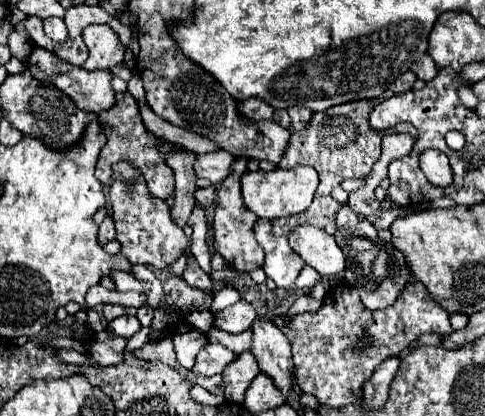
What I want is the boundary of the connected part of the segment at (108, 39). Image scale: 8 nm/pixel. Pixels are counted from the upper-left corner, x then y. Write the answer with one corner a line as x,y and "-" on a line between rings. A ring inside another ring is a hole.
90,24
82,32
82,38
90,50
90,56
84,62
86,70
108,70
124,60
126,48
122,46
118,34
110,26

